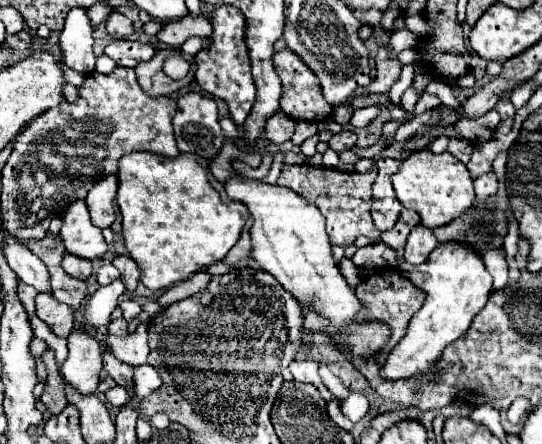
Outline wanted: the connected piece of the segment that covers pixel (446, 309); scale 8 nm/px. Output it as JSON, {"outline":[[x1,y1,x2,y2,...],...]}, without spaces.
{"outline":[[447,241,445,245,439,243,423,265,403,263,399,265,399,271,415,287,423,289,427,299,423,307,411,317,409,331,393,347,385,365,381,367,381,375,385,379,407,379,417,373,431,375,435,359,449,343,457,341,469,329,473,317,485,307,493,289,493,277,485,269,481,255,473,253,469,245,461,245,459,241]]}

